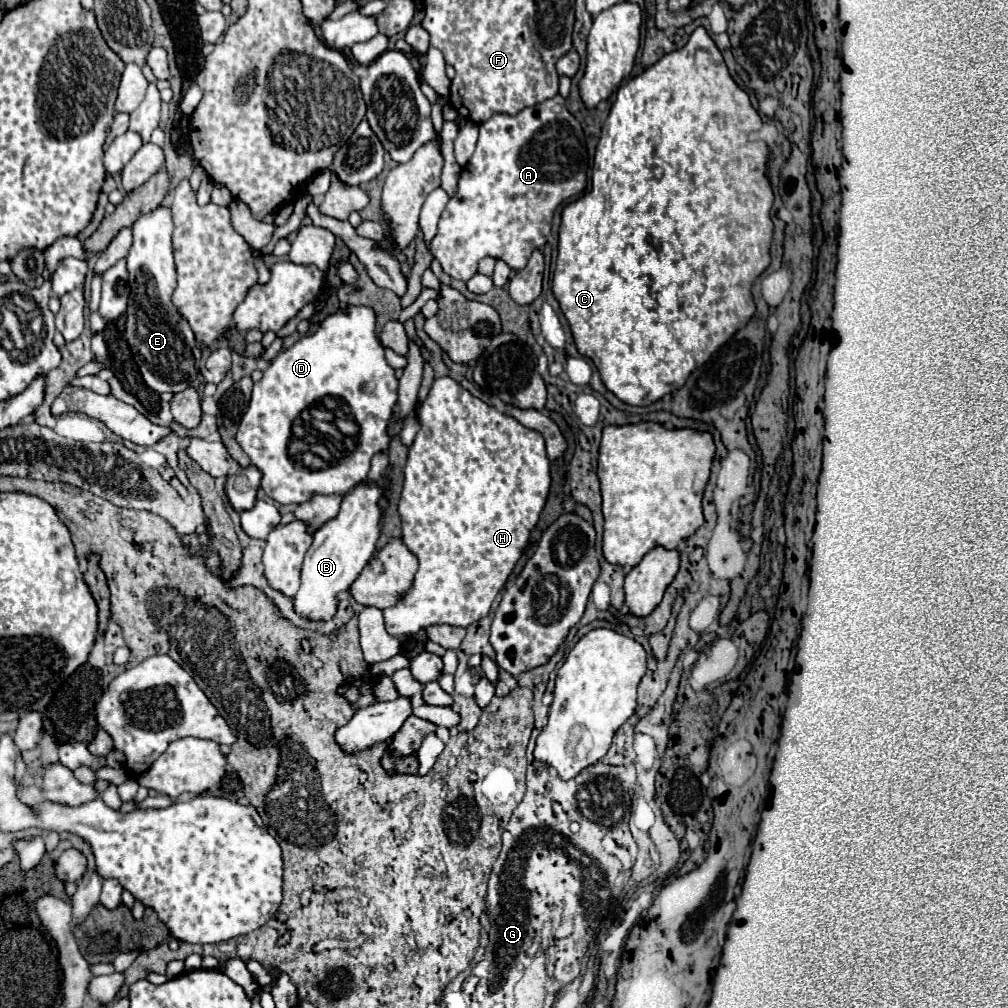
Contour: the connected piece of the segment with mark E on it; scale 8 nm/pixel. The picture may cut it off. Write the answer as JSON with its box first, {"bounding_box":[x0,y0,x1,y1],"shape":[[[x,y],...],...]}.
{"bounding_box":[124,206,198,392],"shape":[[[158,206],[152,212],[140,214],[138,220],[132,224],[134,242],[126,256],[126,266],[130,274],[130,302],[126,310],[126,332],[124,338],[130,344],[130,350],[134,354],[134,360],[138,364],[138,370],[144,378],[144,384],[152,388],[154,392],[182,392],[184,388],[192,386],[192,382],[198,378],[198,360],[194,358],[194,334],[188,326],[188,322],[178,314],[176,306],[172,304],[170,296],[176,288],[176,268],[172,258],[172,212],[168,206]]]}

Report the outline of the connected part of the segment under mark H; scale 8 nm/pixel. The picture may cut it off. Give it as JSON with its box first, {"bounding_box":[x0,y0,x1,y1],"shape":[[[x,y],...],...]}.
{"bounding_box":[384,376,552,636],"shape":[[[446,376],[436,378],[432,382],[432,388],[430,388],[426,400],[420,406],[420,430],[418,430],[412,446],[410,446],[404,490],[402,490],[400,502],[398,502],[398,512],[400,512],[400,518],[402,518],[402,540],[418,556],[418,572],[416,572],[414,582],[408,588],[408,592],[404,592],[394,606],[384,610],[386,630],[392,636],[404,636],[404,634],[416,634],[418,630],[434,626],[434,624],[450,624],[450,626],[468,628],[470,624],[482,620],[490,612],[490,606],[492,606],[496,594],[506,584],[510,572],[514,570],[516,562],[522,556],[522,550],[526,548],[526,544],[530,540],[530,530],[536,526],[536,522],[540,518],[540,512],[542,512],[542,508],[546,504],[546,498],[548,498],[548,492],[550,492],[550,482],[552,482],[552,478],[550,478],[550,462],[546,458],[544,438],[542,438],[540,432],[522,426],[512,416],[506,416],[506,414],[498,412],[496,408],[484,404],[482,400],[474,398],[468,390],[464,390],[452,378],[446,378]]]}

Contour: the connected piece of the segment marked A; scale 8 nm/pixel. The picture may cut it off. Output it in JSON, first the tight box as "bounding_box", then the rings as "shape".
{"bounding_box":[432,94,588,282],"shape":[[[558,94],[532,108],[524,108],[516,116],[496,114],[480,124],[480,138],[476,152],[464,166],[458,192],[448,202],[438,222],[438,234],[432,240],[432,254],[440,260],[446,274],[468,282],[478,268],[480,258],[502,258],[510,268],[526,266],[530,254],[546,244],[556,206],[586,188],[588,152],[580,122],[568,112],[566,100]]]}

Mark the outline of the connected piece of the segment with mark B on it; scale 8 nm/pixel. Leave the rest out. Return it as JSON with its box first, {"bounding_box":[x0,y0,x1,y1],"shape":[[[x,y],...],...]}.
{"bounding_box":[294,474,390,620],"shape":[[[386,474],[386,484],[360,482],[344,494],[338,514],[314,532],[314,542],[306,552],[302,566],[302,586],[294,596],[294,608],[298,614],[310,620],[328,620],[334,616],[338,594],[350,588],[376,550],[384,526],[384,508],[378,502],[390,500],[390,496],[390,474]]]}

